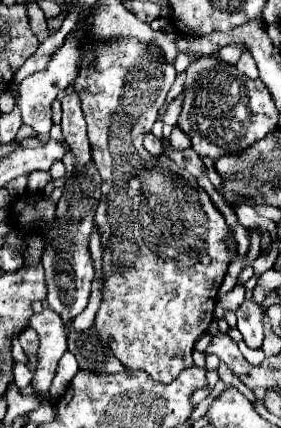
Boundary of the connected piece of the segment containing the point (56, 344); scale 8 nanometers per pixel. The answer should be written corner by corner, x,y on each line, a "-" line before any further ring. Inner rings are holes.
45,309
43,313
33,315
29,325
39,333
39,339
41,339
41,347
37,351
37,367
35,367
31,385
37,395
47,397
57,363
65,353
63,323
59,315
55,315
51,309

